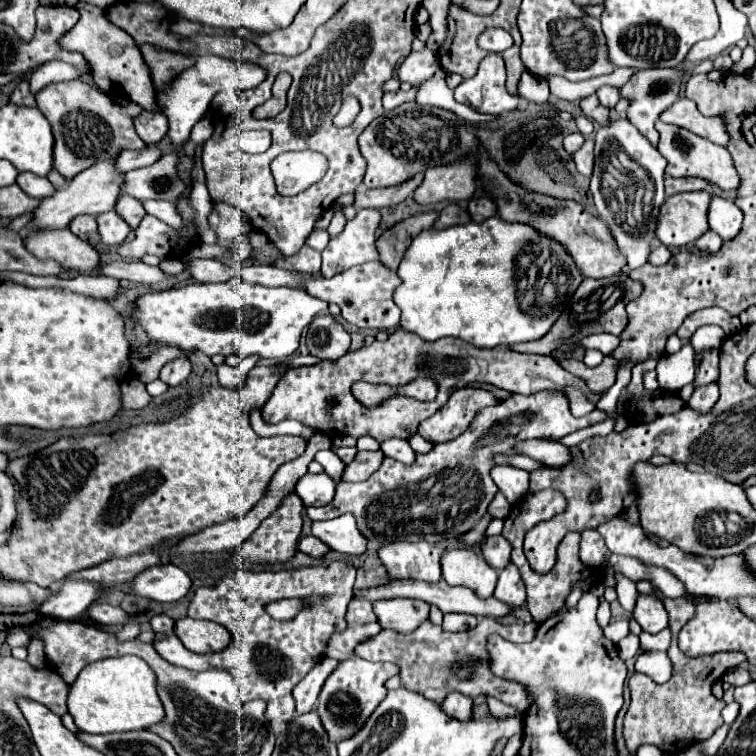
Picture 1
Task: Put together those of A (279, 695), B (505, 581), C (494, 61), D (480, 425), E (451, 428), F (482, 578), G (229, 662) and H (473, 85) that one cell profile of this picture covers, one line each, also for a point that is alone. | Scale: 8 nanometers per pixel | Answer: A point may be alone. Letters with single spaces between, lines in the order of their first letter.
A G
B
C H
D
E
F

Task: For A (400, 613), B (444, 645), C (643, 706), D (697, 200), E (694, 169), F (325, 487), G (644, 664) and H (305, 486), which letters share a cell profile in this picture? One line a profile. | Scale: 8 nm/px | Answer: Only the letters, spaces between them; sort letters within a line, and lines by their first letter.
A
B
C
D
E
F H
G

